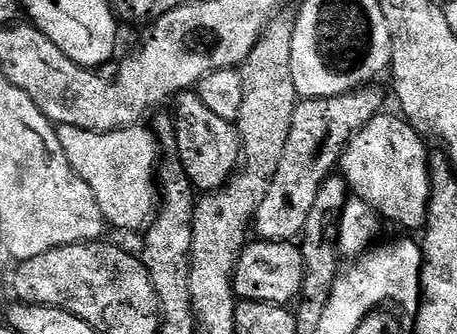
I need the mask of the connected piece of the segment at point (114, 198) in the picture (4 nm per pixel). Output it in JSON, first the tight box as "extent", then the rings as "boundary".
{"extent":[58,125,161,230],"boundary":[[[146,125],[130,126],[124,130],[114,130],[104,134],[94,134],[85,128],[73,128],[72,126],[58,127],[61,148],[65,148],[65,156],[71,167],[93,188],[93,196],[97,196],[97,204],[103,213],[103,221],[108,227],[116,226],[119,230],[139,230],[152,221],[153,207],[157,202],[157,161],[161,151],[155,135]]]}

